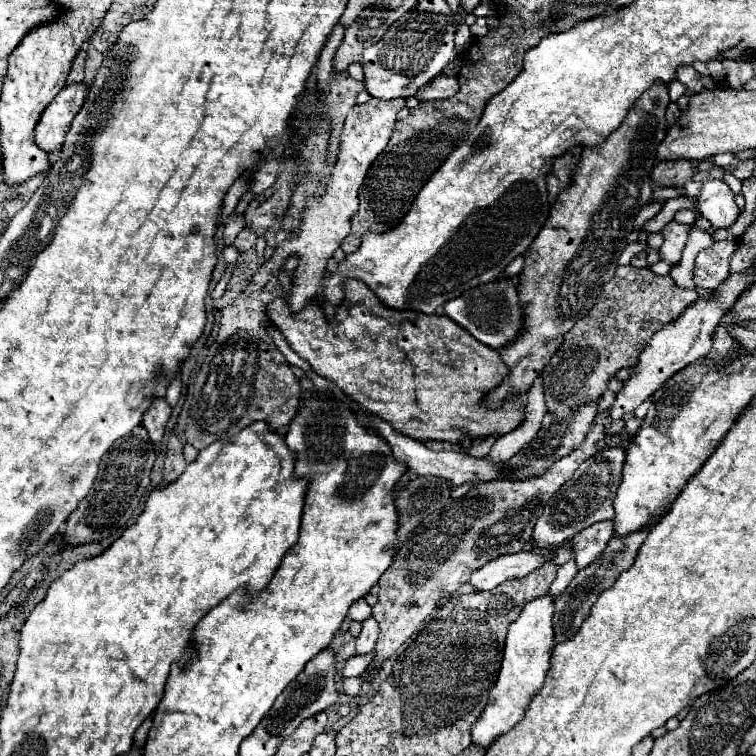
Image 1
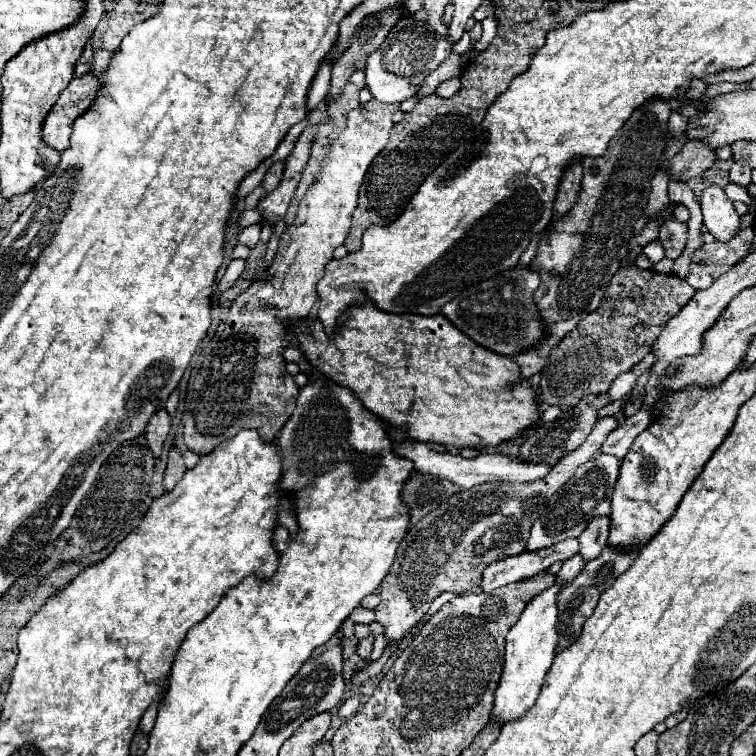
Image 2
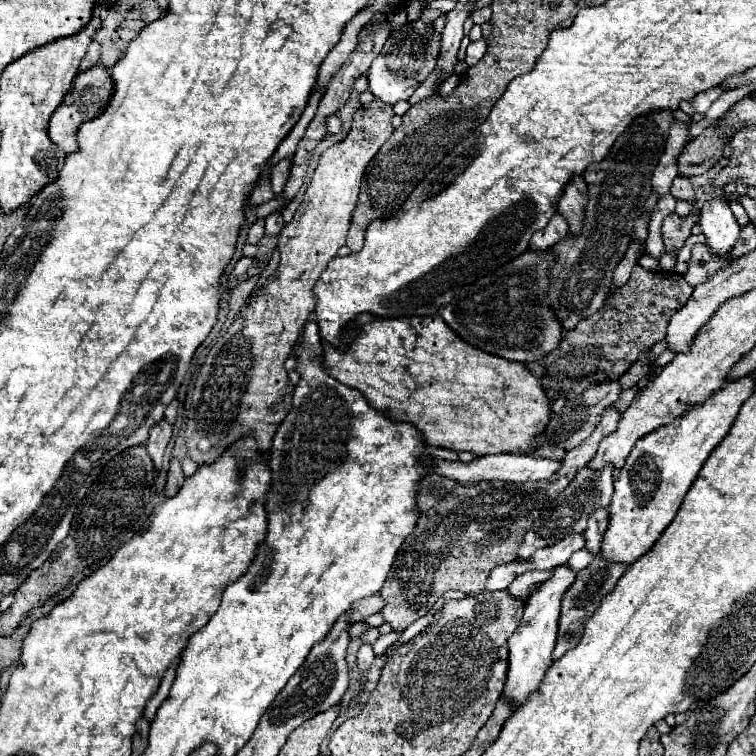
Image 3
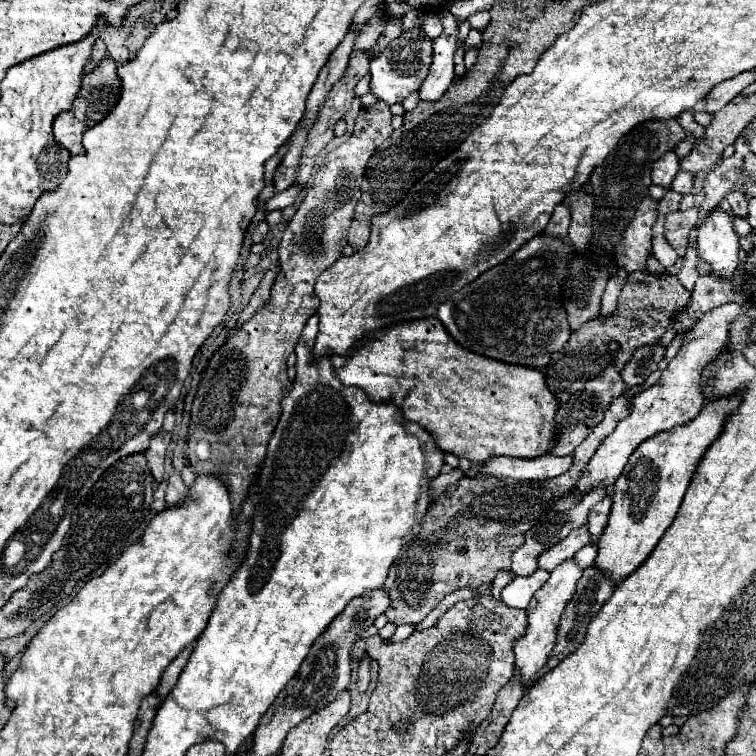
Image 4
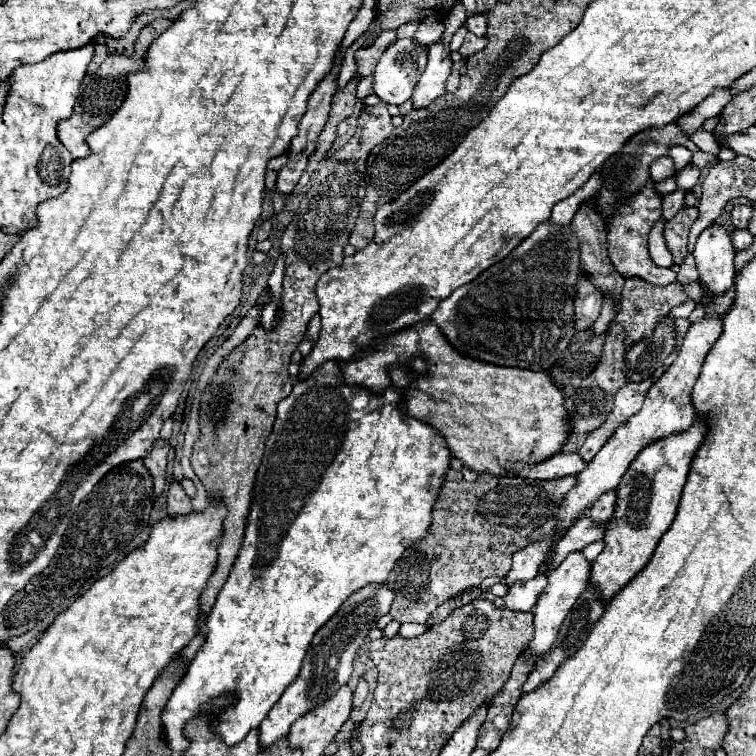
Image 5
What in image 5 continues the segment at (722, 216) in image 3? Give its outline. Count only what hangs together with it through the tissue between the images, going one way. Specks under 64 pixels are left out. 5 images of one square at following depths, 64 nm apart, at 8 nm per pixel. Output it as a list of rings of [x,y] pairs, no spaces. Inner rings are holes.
[[[714,222],[696,240],[694,258],[704,288],[712,294],[722,294],[734,280],[734,244],[728,230]]]

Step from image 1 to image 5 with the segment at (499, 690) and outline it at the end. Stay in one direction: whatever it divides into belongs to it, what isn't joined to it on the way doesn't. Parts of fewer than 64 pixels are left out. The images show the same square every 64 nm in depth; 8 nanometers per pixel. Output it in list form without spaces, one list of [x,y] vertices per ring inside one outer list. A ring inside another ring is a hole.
[[[572,552],[570,556],[566,556],[566,560],[556,570],[550,570],[550,574],[548,574],[548,586],[546,586],[546,590],[542,590],[542,594],[538,596],[536,606],[532,608],[534,638],[524,648],[524,652],[528,652],[534,658],[534,662],[538,662],[540,656],[544,656],[546,652],[550,652],[552,644],[556,642],[556,634],[560,630],[560,624],[566,618],[566,612],[570,610],[570,606],[574,606],[574,602],[582,594],[582,588],[586,586],[588,576],[590,576],[590,564],[584,560],[582,552]]]

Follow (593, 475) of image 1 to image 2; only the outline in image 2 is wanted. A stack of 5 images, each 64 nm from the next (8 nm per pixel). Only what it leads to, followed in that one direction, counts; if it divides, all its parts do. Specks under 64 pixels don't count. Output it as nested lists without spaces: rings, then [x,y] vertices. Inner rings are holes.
[[[598,454],[596,458],[582,464],[576,470],[576,474],[572,476],[572,480],[550,498],[548,512],[542,514],[534,522],[526,550],[548,548],[566,538],[578,538],[592,518],[610,516],[612,510],[610,510],[610,504],[606,504],[606,498],[610,496],[616,480],[618,480],[618,472],[620,472],[620,460],[610,454]]]

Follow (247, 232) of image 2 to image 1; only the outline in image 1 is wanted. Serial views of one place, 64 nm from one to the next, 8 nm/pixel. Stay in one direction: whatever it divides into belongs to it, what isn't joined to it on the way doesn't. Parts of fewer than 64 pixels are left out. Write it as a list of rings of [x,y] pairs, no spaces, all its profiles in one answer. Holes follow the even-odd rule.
[[[244,228],[244,230],[236,236],[236,240],[234,240],[232,246],[234,246],[238,252],[246,252],[246,250],[254,248],[254,244],[256,244],[256,234],[250,232],[248,228]]]

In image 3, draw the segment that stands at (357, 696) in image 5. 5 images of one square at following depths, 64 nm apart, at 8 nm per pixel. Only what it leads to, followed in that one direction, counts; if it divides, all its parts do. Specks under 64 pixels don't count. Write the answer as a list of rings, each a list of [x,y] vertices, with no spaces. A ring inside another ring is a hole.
[[[362,644],[360,650],[358,650],[358,654],[356,654],[356,662],[358,662],[360,670],[366,672],[366,670],[370,668],[372,660],[374,660],[374,658],[372,658],[372,646],[370,646],[370,644]]]

